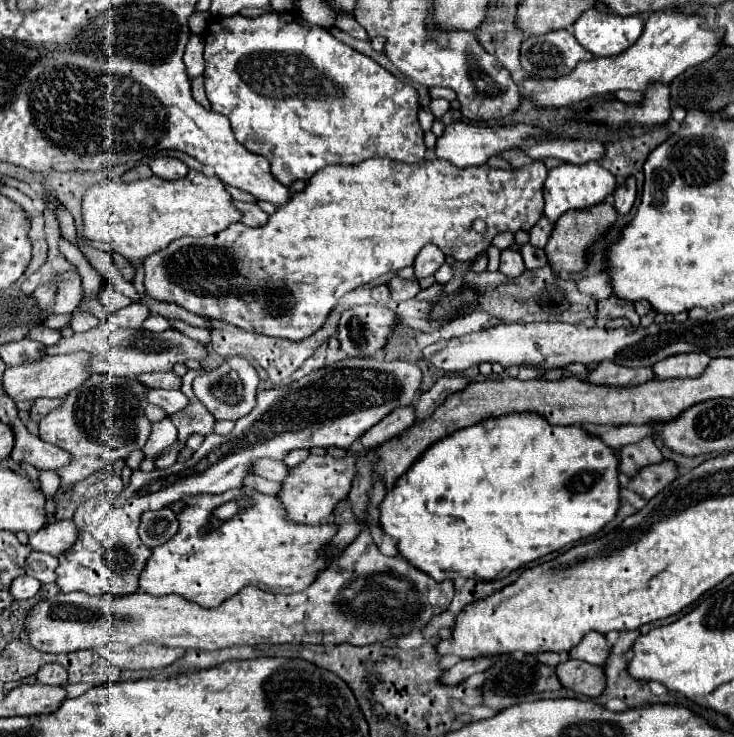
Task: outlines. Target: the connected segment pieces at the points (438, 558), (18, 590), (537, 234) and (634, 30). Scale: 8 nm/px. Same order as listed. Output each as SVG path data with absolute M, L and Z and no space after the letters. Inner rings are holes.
M524 413L524 415L504 415L496 419L486 419L484 423L476 423L472 427L460 429L452 435L446 435L444 439L436 441L424 455L400 477L396 479L396 487L386 493L384 501L380 503L380 527L386 535L396 539L398 555L404 557L412 567L424 571L436 581L452 579L452 577L476 577L482 581L490 579L502 579L512 569L522 567L524 563L530 563L538 557L544 557L552 551L558 551L566 547L568 543L574 543L582 537L594 535L600 531L608 521L616 517L616 511L620 507L620 483L618 483L618 457L616 453L604 445L598 437L590 437L580 427L552 427L546 419L540 419L540 415Z
M20 575L10 583L10 595L14 599L30 599L38 593L38 589L40 589L40 581L30 575Z
M540 217L538 223L528 231L530 233L530 243L534 247L544 247L548 243L550 231L552 231L552 223L546 217Z
M588 9L574 23L574 37L594 57L612 57L636 43L644 29L644 21L636 15L620 17Z

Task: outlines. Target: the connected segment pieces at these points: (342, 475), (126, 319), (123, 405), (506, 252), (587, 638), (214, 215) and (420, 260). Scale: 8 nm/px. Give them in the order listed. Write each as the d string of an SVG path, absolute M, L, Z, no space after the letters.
M308 455L306 461L298 463L296 467L288 467L288 475L280 483L280 491L276 493L286 511L286 519L290 523L304 525L318 525L322 519L328 519L336 503L348 497L354 473L356 473L354 455L346 455L342 459L334 459L330 455L324 457Z
M132 303L116 313L110 315L110 321L118 327L132 327L132 329L142 329L142 323L144 319L150 317L150 311L146 305L140 305L140 303Z
M96 373L88 377L76 391L70 391L64 397L64 403L52 409L40 421L40 439L62 447L72 457L70 465L56 469L60 477L58 495L70 491L76 481L86 479L94 471L104 469L114 461L126 459L130 451L142 449L146 445L152 429L152 423L144 415L148 391L150 387L140 383L136 377Z
M502 249L500 253L500 271L508 277L520 277L524 271L524 261L518 251L514 249Z
M592 631L592 633L584 635L584 639L576 647L572 647L570 659L580 659L580 661L602 667L606 657L608 657L608 651L610 651L610 647L606 645L604 635Z
M190 171L188 177L178 181L164 181L156 175L132 183L116 183L112 179L92 185L82 197L82 219L84 219L84 237L92 241L108 243L116 253L124 255L132 263L140 263L144 257L168 247L174 239L180 237L206 237L226 229L230 223L240 221L240 211L232 207L232 197L224 189L224 183L216 177L206 177L200 171Z
M428 245L424 247L416 259L414 259L414 271L416 271L416 279L434 275L438 271L438 267L446 261L446 257L442 255L442 251L436 245Z

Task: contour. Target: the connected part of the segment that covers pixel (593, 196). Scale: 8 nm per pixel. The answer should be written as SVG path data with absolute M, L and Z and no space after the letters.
M598 163L558 165L552 171L548 171L548 177L544 181L544 199L546 199L544 215L550 221L558 221L558 217L562 213L566 213L568 209L584 209L584 207L602 203L610 193L614 193L614 189L616 189L614 175L610 171L606 171L604 167L600 167Z

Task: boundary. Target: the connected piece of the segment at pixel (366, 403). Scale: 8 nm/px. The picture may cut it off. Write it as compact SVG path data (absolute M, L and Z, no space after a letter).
M344 359L338 361L334 367L318 369L300 381L294 381L286 387L276 389L262 389L258 393L258 405L236 421L236 427L228 435L206 435L202 445L194 451L190 459L184 463L174 463L168 469L154 469L150 473L134 471L130 477L128 487L120 495L98 495L90 501L84 501L76 513L74 523L78 527L78 539L70 551L58 555L58 569L56 569L56 583L60 591L84 591L88 595L126 595L138 589L138 577L144 569L150 549L138 537L140 515L146 509L166 509L168 505L204 493L222 493L228 489L242 487L242 479L248 475L250 461L260 457L270 457L280 461L292 449L312 449L312 447L352 447L360 435L364 435L370 427L380 423L388 413L398 407L414 405L414 395L420 387L422 371L418 365L408 361L378 361L378 359Z

